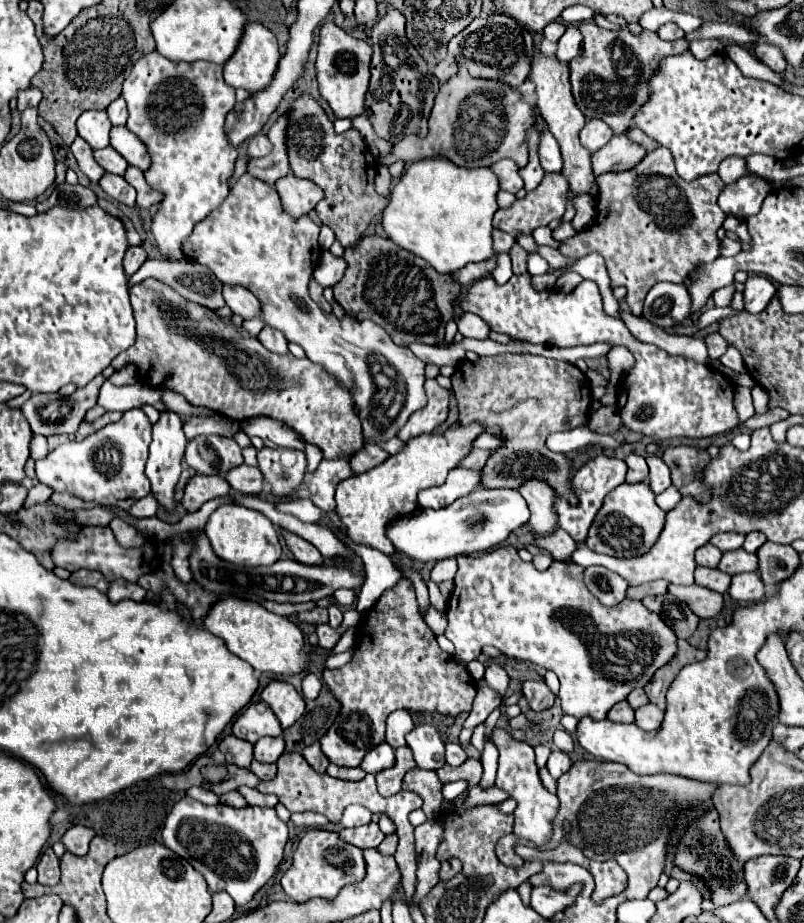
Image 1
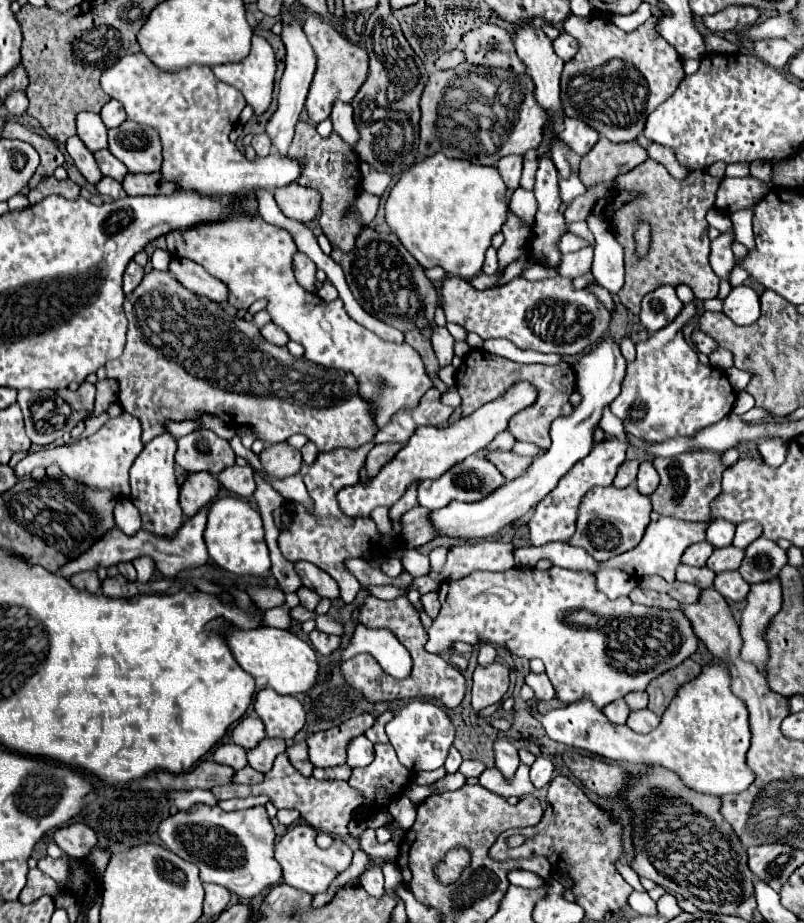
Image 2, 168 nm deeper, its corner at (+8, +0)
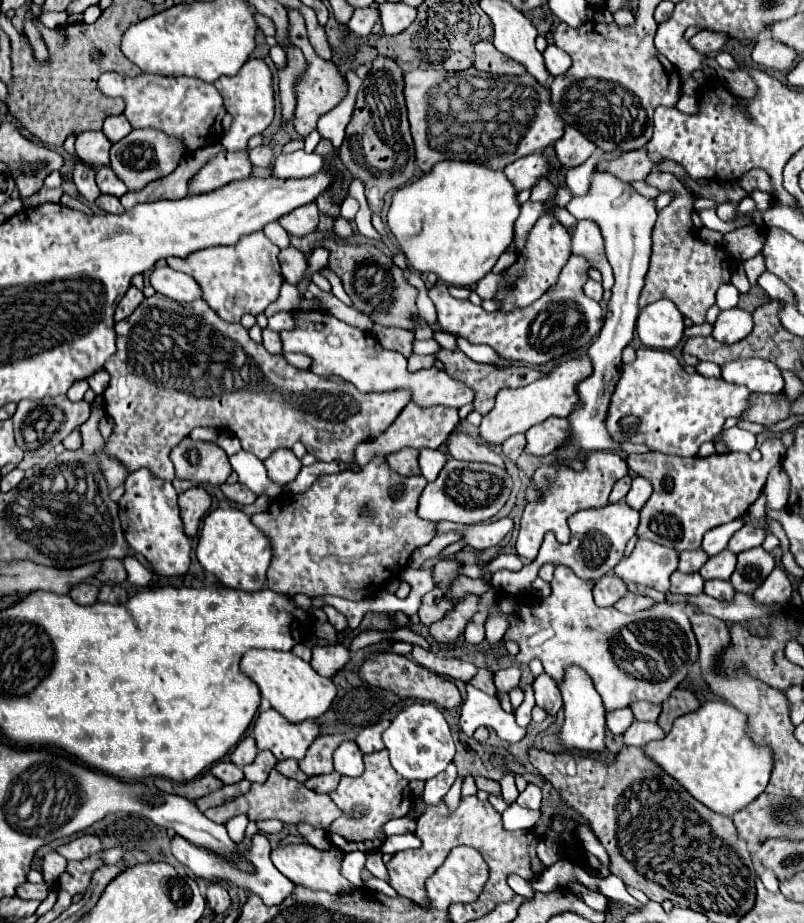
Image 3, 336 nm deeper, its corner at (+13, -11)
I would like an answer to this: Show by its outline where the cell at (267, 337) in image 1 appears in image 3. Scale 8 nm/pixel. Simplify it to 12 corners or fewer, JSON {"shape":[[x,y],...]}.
{"shape":[[263,329],[263,345],[283,353],[279,333]]}

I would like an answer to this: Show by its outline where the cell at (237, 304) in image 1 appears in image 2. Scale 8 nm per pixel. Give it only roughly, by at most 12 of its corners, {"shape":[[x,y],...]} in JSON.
{"shape":[[172,258],[170,272],[188,290],[218,304],[226,284],[200,264]]}

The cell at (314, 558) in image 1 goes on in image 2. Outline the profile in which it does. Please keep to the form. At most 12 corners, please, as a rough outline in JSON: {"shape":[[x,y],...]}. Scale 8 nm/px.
{"shape":[[300,560],[294,570],[306,588],[338,598],[336,580],[316,564]]}

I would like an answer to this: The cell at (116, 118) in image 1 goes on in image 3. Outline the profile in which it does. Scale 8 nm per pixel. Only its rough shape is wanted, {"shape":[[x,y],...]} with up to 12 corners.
{"shape":[[125,115],[105,119],[103,133],[111,143],[133,131]]}

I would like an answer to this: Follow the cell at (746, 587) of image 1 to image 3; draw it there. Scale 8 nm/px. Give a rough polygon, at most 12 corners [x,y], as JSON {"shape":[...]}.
{"shape":[[705,581],[703,593],[731,601],[735,591],[729,581]]}

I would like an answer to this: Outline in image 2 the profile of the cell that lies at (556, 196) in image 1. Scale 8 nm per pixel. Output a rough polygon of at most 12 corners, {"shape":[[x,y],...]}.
{"shape":[[508,210],[498,248],[500,270],[520,258],[530,240],[530,224]]}

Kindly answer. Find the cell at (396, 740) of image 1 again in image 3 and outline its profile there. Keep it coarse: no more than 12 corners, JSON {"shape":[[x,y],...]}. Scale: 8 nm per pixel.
{"shape":[[389,721],[369,725],[357,735],[361,753],[385,749],[381,733]]}

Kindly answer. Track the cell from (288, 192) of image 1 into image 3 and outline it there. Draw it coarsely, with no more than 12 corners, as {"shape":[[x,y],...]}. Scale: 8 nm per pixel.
{"shape":[[315,203],[279,219],[289,235],[305,237],[317,229]]}

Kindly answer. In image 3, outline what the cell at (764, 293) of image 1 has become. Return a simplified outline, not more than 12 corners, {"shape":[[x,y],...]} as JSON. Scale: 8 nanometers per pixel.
{"shape":[[721,311],[713,339],[733,345],[753,329],[751,313]]}

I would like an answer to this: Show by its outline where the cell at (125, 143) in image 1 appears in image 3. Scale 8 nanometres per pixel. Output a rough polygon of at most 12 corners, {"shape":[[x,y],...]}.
{"shape":[[135,129],[111,147],[129,191],[175,171],[181,139]]}

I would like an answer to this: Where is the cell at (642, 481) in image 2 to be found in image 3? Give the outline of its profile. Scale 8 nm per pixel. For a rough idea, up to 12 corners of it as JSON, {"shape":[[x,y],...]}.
{"shape":[[635,477],[625,501],[639,511],[647,503],[651,483]]}

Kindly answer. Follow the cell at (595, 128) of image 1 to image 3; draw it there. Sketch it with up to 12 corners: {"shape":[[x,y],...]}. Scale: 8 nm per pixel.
{"shape":[[575,127],[555,143],[555,153],[565,167],[585,163],[595,143]]}

